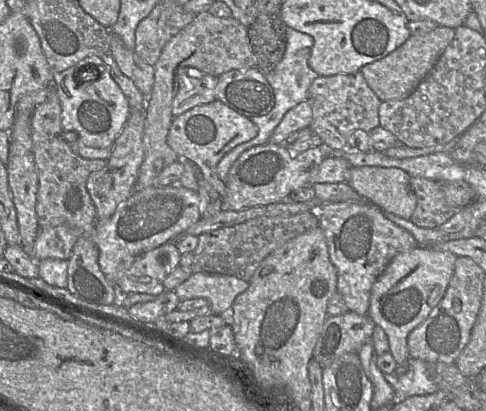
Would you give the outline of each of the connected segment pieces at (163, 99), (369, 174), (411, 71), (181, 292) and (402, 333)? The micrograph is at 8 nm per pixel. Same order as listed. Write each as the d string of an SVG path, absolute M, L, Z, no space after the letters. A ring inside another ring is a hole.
M208 11L197 14L188 26L165 45L154 65L154 85L146 101L144 159L138 171L135 190L158 186L159 173L179 160L179 155L167 144L169 128L174 118L172 104L179 90L179 71L193 68L204 74L219 77L231 70L255 66L256 58L250 47L248 28L233 17L216 17Z
M351 166L347 174L347 183L367 202L404 219L410 219L416 207L410 179L395 167Z
M437 26L422 35L411 35L389 55L363 66L360 72L381 101L405 99L432 70L454 35L455 29L445 26Z
M198 272L193 273L174 291L180 301L206 298L216 315L226 316L235 298L249 287L249 282L231 275Z
M417 246L397 254L374 282L368 315L387 334L389 351L398 366L408 365L410 359L408 336L428 318L444 297L457 258L450 251Z

